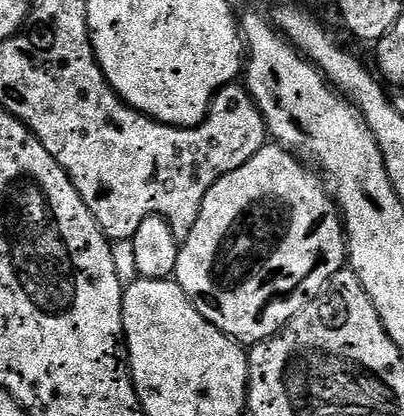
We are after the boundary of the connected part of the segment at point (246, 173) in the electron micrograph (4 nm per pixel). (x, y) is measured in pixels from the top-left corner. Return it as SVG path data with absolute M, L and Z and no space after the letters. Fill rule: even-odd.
M262 147L252 161L244 161L240 169L232 169L232 173L220 177L208 189L192 233L181 240L173 278L208 322L243 345L264 343L277 335L282 326L327 287L337 271L347 266L346 229L341 210L327 184L309 169L285 147Z

